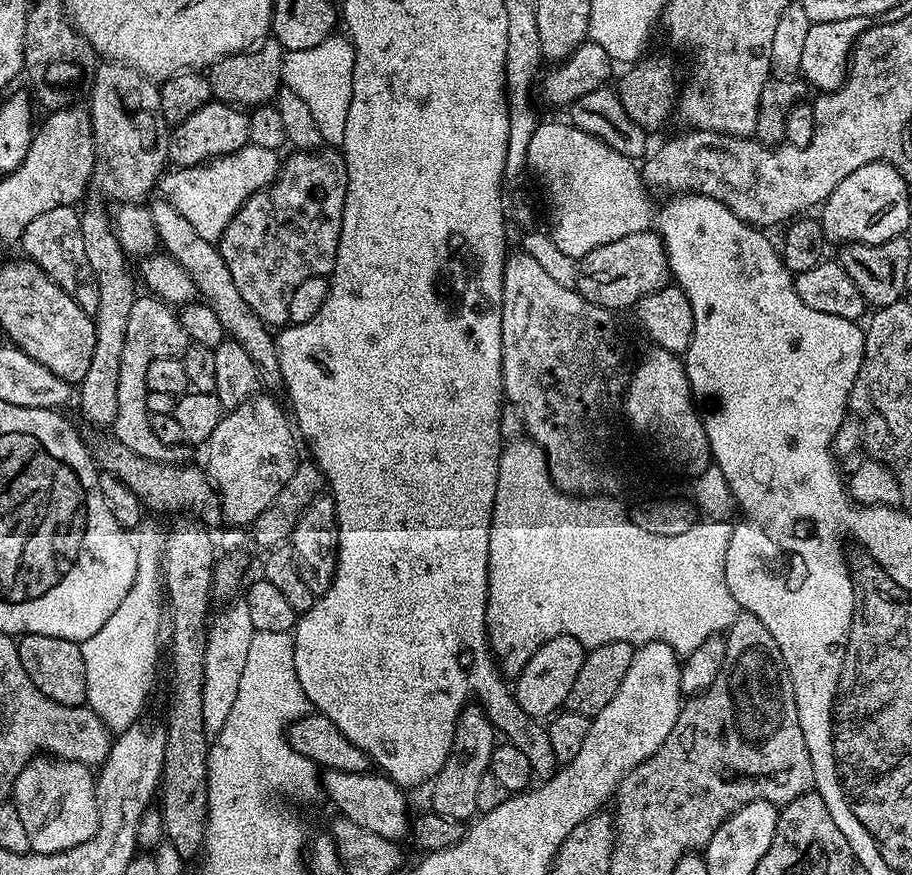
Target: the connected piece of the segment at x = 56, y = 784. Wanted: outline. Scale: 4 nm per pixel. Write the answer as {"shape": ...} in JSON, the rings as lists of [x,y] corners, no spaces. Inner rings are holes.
{"shape":[[[33,758],[18,774],[11,799],[22,818],[31,851],[53,856],[96,836],[100,807],[96,801],[96,776],[86,764],[59,758]]]}

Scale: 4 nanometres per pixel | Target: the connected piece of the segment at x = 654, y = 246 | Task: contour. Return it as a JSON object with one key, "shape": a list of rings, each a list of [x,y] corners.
{"shape":[[[652,230],[638,234],[626,234],[626,238],[618,238],[618,242],[606,242],[579,257],[576,266],[576,291],[582,298],[586,298],[586,302],[609,310],[631,309],[642,298],[646,298],[646,294],[654,294],[654,290],[662,290],[669,287],[669,284],[668,255],[664,249],[664,242]]]}

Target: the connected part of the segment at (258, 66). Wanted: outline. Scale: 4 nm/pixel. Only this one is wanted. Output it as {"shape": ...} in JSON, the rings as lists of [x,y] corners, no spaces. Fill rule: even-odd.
{"shape":[[[265,38],[259,44],[245,48],[242,52],[235,52],[215,60],[206,72],[212,100],[233,105],[241,110],[259,108],[262,104],[275,101],[284,79],[282,74],[284,53],[285,49],[280,47],[278,41],[274,38]]]}

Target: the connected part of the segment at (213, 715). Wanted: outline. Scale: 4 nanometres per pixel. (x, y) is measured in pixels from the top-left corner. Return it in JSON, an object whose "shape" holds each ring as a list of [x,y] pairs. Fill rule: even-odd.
{"shape":[[[243,600],[224,609],[217,617],[213,617],[209,630],[204,662],[204,682],[202,688],[202,720],[204,720],[205,736],[210,742],[222,732],[226,717],[234,706],[238,696],[239,679],[242,678],[243,667],[246,664],[246,653],[250,650],[251,639],[255,628],[250,619],[250,610]]]}

